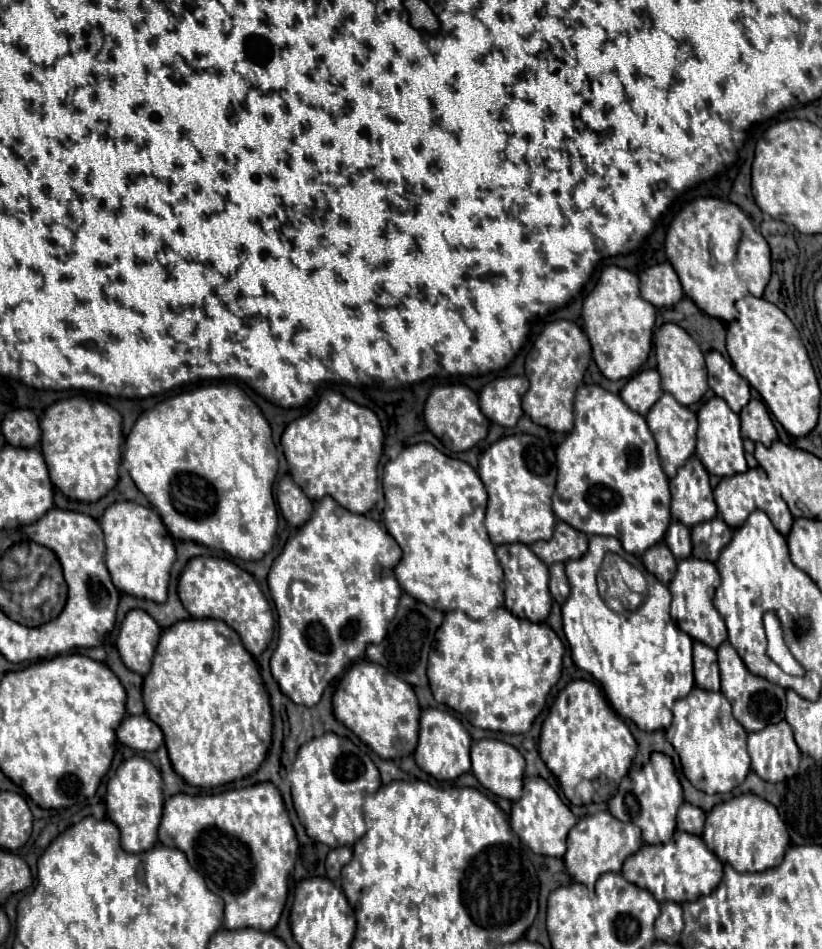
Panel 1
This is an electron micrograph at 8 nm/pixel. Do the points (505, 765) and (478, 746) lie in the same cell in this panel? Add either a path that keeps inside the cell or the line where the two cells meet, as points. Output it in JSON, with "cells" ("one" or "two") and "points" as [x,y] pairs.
{"cells":"one","points":[[498,754]]}

